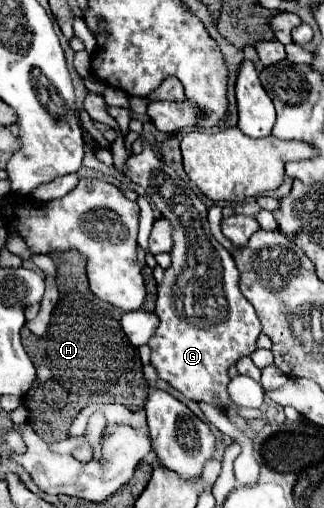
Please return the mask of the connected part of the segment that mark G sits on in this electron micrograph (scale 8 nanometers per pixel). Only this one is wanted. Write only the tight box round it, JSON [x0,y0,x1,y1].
[125,138,261,439]

